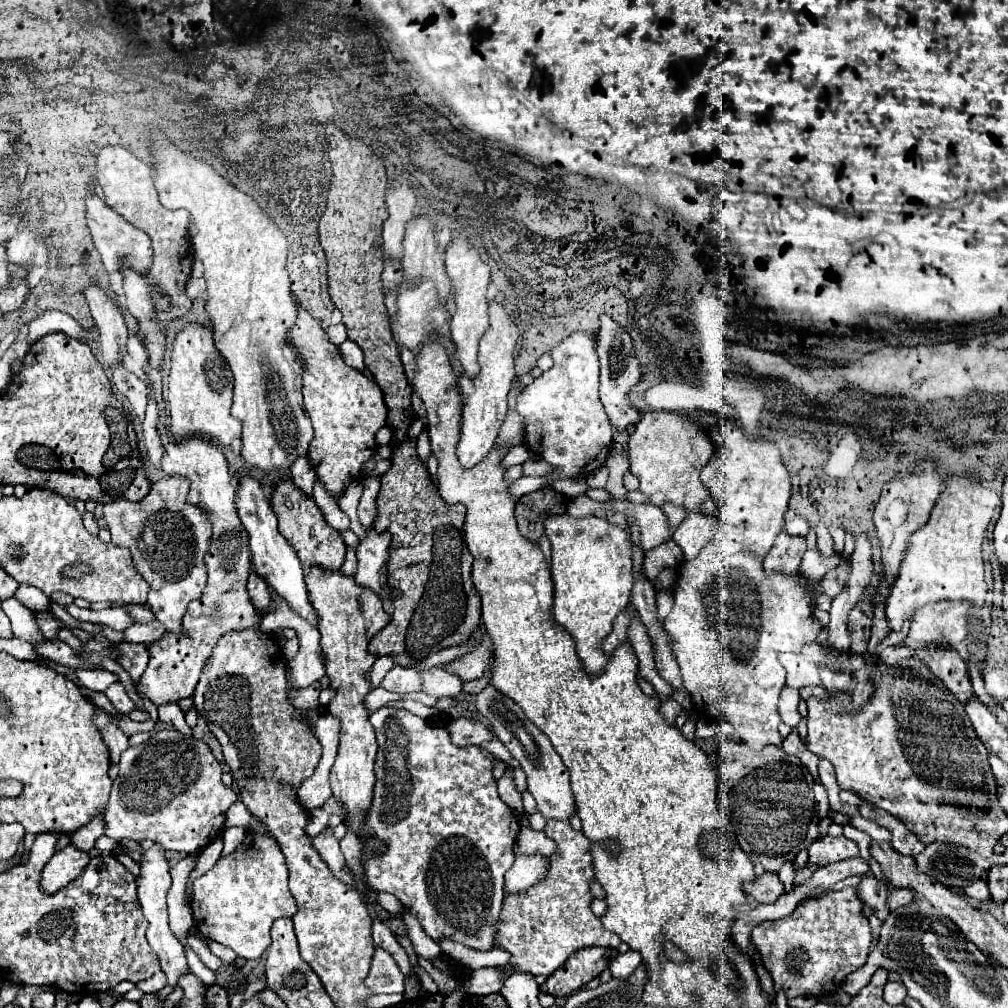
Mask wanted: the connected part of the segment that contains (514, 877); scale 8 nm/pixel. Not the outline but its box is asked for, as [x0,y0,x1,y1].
[505,854,549,894]

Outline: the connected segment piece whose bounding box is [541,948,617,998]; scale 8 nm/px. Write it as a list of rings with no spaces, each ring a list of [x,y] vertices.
[[[583,948],[577,950],[567,962],[565,968],[559,968],[541,984],[541,992],[547,992],[555,998],[567,998],[575,990],[581,990],[589,980],[599,976],[609,968],[611,960],[617,956],[613,948]]]

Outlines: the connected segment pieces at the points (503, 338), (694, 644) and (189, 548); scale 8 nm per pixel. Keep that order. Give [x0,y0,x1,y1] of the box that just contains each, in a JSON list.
[[457,302,517,468],[665,548,821,750],[103,476,211,636]]

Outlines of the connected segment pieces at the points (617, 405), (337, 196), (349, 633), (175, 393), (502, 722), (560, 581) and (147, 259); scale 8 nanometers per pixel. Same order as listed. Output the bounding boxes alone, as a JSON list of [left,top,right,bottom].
[[597,314,641,432],[317,124,411,442],[305,566,389,832],[167,324,241,446],[475,684,577,822],[545,514,633,676],[87,196,153,274]]

